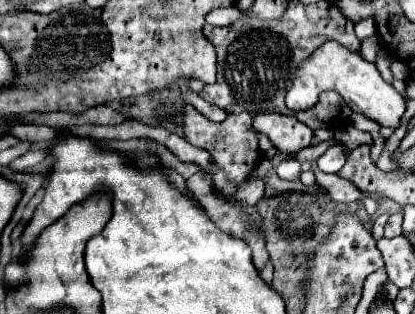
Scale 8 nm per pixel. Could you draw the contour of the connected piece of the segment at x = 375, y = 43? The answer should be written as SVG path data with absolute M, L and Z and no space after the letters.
M372 35L372 37L366 37L362 41L362 49L360 49L360 55L366 57L368 61L374 61L376 59L376 51L380 49L380 39L378 35Z

